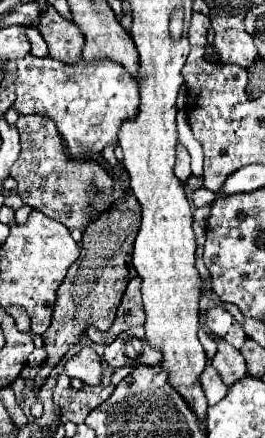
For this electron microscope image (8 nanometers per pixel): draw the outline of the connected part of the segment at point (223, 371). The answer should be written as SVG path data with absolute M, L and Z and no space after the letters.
M201 314L201 328L203 328L209 336L213 336L213 340L215 340L215 344L217 344L217 352L215 352L211 364L213 364L215 370L221 374L223 382L225 382L227 386L231 386L237 378L245 378L245 374L247 374L245 358L241 356L239 350L235 350L233 346L229 346L223 338L219 338L217 334L213 334L213 332L207 328L207 318L205 318L205 314Z

